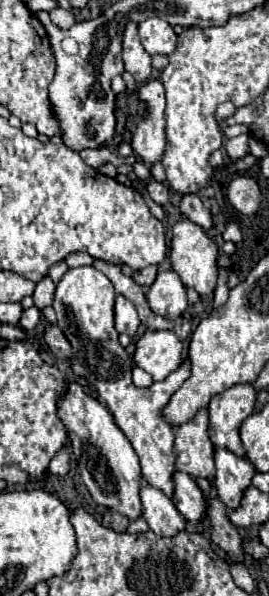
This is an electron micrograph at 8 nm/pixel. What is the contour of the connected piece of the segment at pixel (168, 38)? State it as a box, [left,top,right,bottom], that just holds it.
[139,17,177,55]

